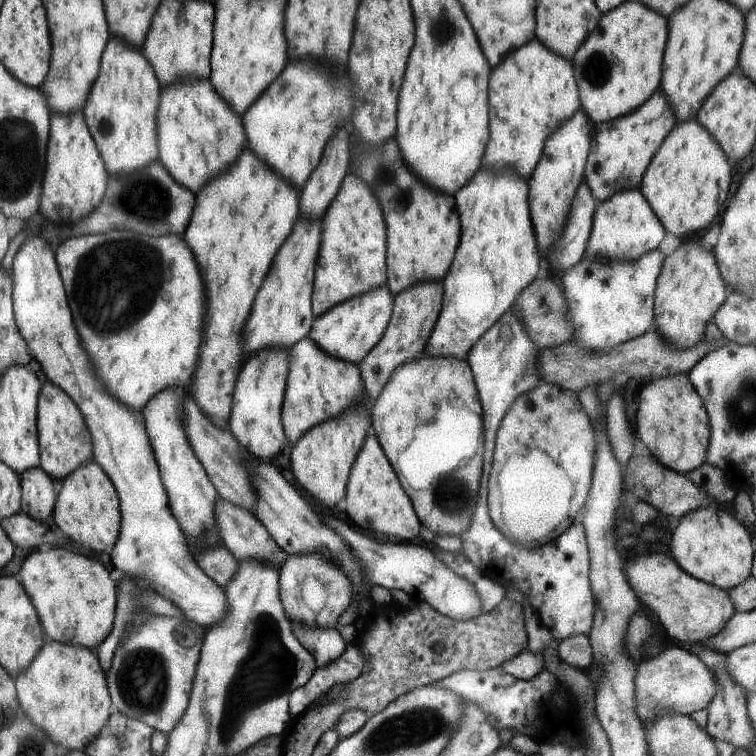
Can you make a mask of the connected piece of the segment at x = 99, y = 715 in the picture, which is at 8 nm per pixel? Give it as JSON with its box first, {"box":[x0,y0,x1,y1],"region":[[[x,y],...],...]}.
{"box":[17,641,113,751],"region":[[[52,641],[38,650],[34,662],[17,678],[22,714],[44,730],[50,742],[70,751],[83,751],[106,726],[113,711],[106,675],[98,655],[84,646]]]}

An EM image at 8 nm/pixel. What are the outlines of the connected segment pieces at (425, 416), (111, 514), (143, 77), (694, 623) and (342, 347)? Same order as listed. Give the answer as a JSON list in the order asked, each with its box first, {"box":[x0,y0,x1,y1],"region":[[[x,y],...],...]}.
[{"box":[371,357,482,470],"region":[[[425,357],[407,361],[399,365],[391,374],[378,399],[373,404],[371,415],[371,432],[379,439],[386,457],[398,470],[398,456],[408,442],[418,424],[432,424],[435,413],[444,400],[462,400],[462,406],[468,412],[474,412],[482,418],[482,406],[479,403],[478,390],[475,388],[474,376],[466,359],[457,357]]]},{"box":[53,462,120,552],"region":[[[86,462],[78,466],[72,474],[62,481],[62,488],[57,496],[53,522],[72,542],[86,546],[88,550],[102,552],[104,548],[112,550],[118,542],[120,530],[120,508],[118,494],[112,486],[108,474],[96,462]]]},{"box":[83,36,162,178],"region":[[[110,36],[108,40],[99,70],[98,78],[94,80],[88,94],[83,114],[88,130],[96,142],[98,154],[102,156],[106,166],[106,174],[110,178],[122,178],[128,172],[142,170],[144,166],[159,160],[157,111],[162,86],[148,58],[142,54],[142,50],[114,36]]]},{"box":[623,552,736,647],"region":[[[646,552],[630,558],[623,574],[631,591],[657,619],[664,636],[671,643],[689,647],[718,634],[736,612],[727,590],[690,576],[675,559],[662,552]]]},{"box":[308,285,394,364],"region":[[[386,285],[348,298],[313,320],[308,337],[333,358],[359,364],[378,344],[393,314],[394,295]]]}]

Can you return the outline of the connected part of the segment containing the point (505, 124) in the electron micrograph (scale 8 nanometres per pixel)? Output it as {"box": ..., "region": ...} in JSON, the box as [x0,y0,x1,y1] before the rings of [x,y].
{"box":[482,38,581,180],"region":[[[532,38],[492,68],[488,106],[490,140],[482,164],[492,170],[494,166],[510,167],[528,180],[542,155],[546,138],[581,106],[571,60],[558,56],[538,38]]]}

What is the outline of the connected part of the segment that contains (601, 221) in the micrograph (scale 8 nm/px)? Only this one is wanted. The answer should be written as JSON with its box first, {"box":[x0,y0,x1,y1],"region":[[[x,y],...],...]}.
{"box":[584,188,666,261],"region":[[[640,188],[616,192],[610,199],[598,202],[593,217],[593,228],[584,257],[599,253],[610,259],[626,259],[633,261],[637,257],[652,250],[666,236],[662,222],[654,213],[652,206],[644,197]]]}

